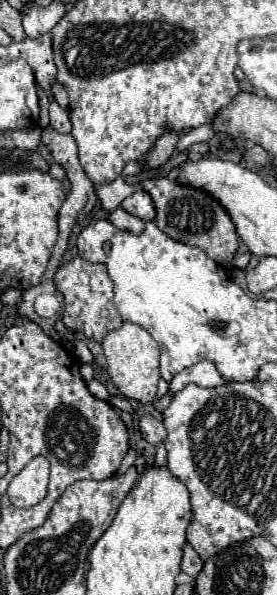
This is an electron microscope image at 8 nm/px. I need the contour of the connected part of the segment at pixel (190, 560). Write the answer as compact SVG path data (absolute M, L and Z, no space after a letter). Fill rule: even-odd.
M186 542L184 544L184 550L182 550L182 572L190 574L192 578L196 578L200 574L200 568L202 568L202 560L200 556L196 554L196 550Z

